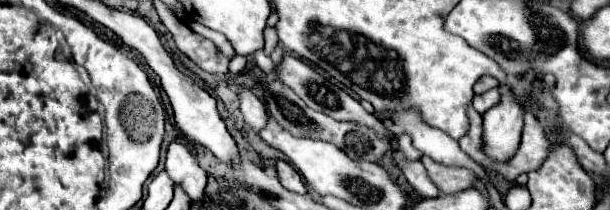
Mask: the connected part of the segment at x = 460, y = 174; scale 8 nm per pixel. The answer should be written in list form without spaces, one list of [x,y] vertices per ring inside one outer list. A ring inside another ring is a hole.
[[[428,156],[422,158],[422,164],[426,166],[426,170],[428,170],[430,178],[434,180],[434,184],[446,194],[456,194],[456,192],[470,190],[470,188],[474,188],[474,182],[478,180],[478,176],[468,168],[446,166],[446,164],[434,162]]]

